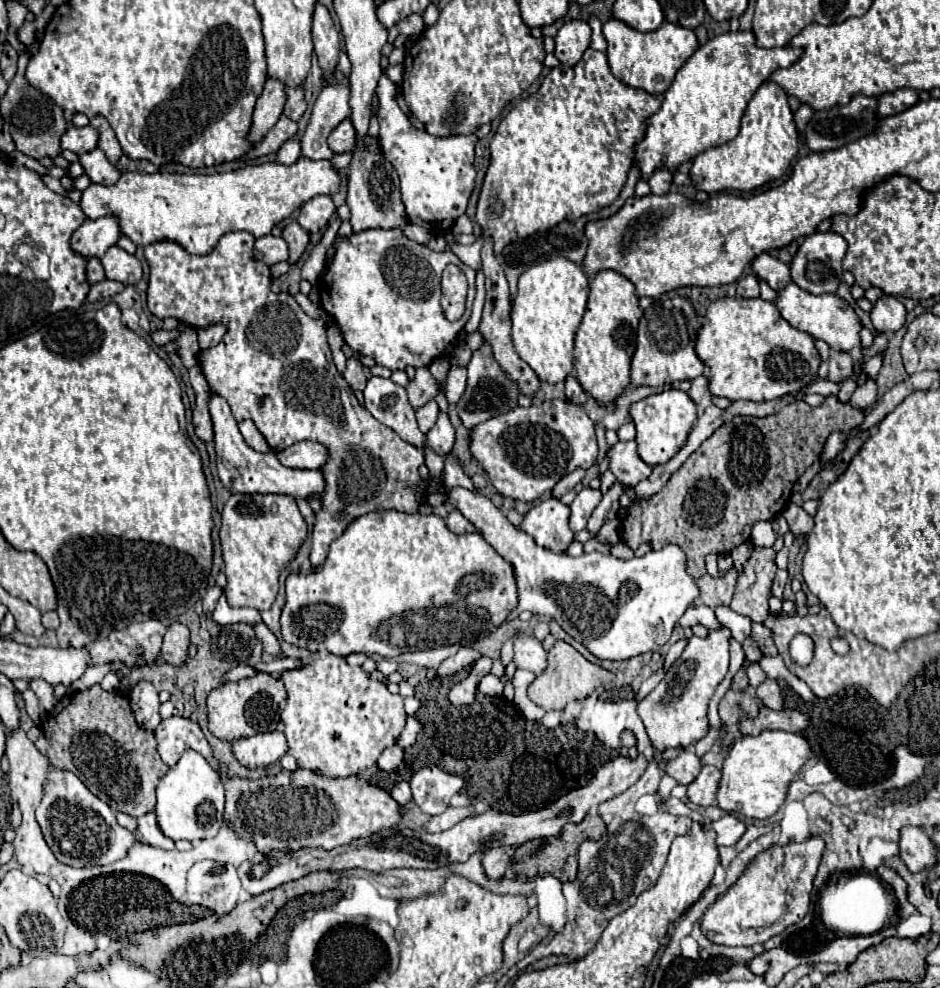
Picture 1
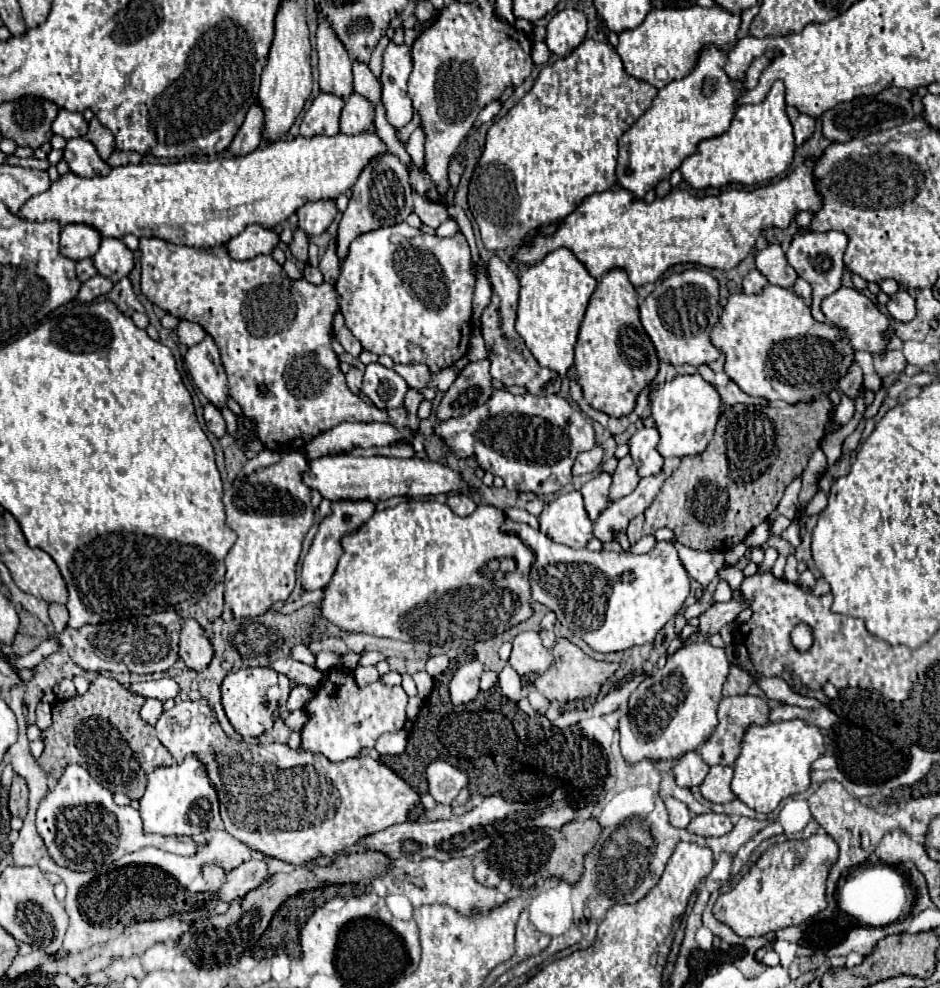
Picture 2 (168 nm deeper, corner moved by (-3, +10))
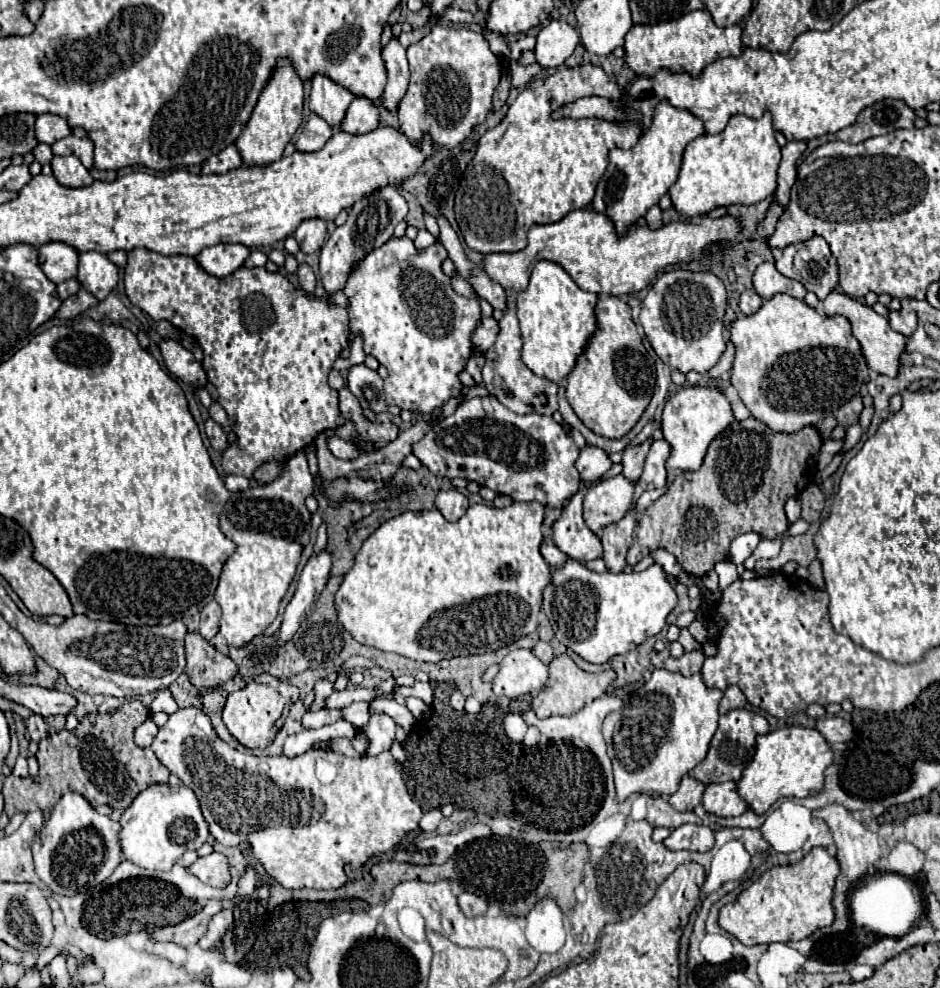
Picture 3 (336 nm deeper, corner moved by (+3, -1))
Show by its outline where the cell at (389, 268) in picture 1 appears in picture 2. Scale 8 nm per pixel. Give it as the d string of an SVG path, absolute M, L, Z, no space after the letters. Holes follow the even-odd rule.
M400 222L400 224L388 226L388 228L380 228L380 230L362 234L350 244L350 252L340 266L342 274L336 282L336 290L342 296L340 310L344 314L344 324L356 336L356 340L362 344L364 350L370 350L374 354L388 354L394 362L400 362L400 364L426 364L430 368L430 372L436 374L436 372L452 366L458 358L464 358L468 352L468 342L470 342L470 332L472 332L472 328L470 328L472 298L474 298L474 284L476 284L476 278L470 274L470 264L472 264L470 262L470 248L468 248L468 242L462 232L456 232L450 238L438 238L434 234L424 234L418 228L408 226L406 222Z

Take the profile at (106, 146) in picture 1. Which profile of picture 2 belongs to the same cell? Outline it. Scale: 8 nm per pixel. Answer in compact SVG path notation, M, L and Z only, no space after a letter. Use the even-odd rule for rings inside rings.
M92 118L92 120L90 120L88 132L86 132L82 138L84 138L84 140L90 140L90 142L96 146L96 150L98 150L98 154L100 154L102 160L108 160L108 156L114 152L114 136L110 134L110 130L106 130L106 128L98 122L98 118Z

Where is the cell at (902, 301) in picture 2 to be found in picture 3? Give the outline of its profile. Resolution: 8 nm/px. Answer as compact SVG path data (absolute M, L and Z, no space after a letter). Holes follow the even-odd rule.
M902 307L900 311L892 311L888 315L888 321L890 321L890 327L902 335L912 335L914 329L916 329L916 313L910 309L910 307Z

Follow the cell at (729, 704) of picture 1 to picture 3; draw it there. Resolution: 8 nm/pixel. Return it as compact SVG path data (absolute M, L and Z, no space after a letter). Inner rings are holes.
M734 709L728 711L724 715L720 715L718 721L718 731L712 737L710 743L710 751L706 755L706 759L702 763L698 763L690 775L698 781L702 781L704 785L708 783L716 783L716 781L738 781L742 775L744 765L748 765L748 761L752 761L752 753L754 753L754 739L756 735L766 735L768 733L768 721L764 715L754 713L754 711L746 711L746 709Z

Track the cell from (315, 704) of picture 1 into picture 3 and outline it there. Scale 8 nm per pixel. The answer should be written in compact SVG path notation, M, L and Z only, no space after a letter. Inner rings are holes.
M372 713L368 727L358 729L362 737L366 737L366 753L368 757L374 757L394 743L394 733L396 733L396 723L390 715L386 713Z

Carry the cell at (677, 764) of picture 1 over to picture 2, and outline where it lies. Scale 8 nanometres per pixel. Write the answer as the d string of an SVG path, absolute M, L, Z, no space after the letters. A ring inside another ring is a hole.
M688 752L674 762L672 770L674 770L678 786L692 788L692 786L700 786L704 782L710 766L700 758L698 752Z

